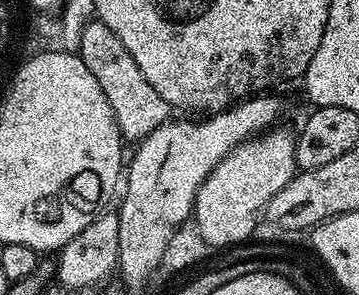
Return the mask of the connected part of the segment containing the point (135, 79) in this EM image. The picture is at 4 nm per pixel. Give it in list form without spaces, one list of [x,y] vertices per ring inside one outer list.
[[[97,20],[89,21],[83,28],[76,53],[88,68],[88,72],[96,76],[96,84],[100,84],[104,96],[108,96],[108,104],[116,116],[118,131],[122,133],[123,139],[146,138],[171,117],[172,107],[158,95],[152,84],[148,84],[148,80],[144,80],[144,72],[140,72],[136,60],[132,60],[132,56],[124,48],[124,44],[120,44],[116,32],[108,28],[108,24]]]

